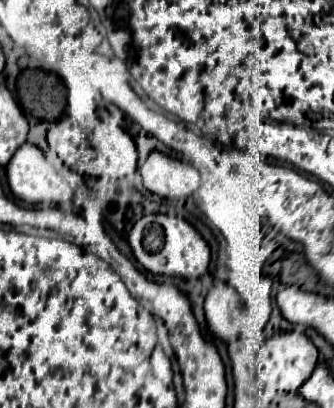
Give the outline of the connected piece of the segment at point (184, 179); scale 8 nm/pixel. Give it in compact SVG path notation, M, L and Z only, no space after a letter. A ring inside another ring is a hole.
M152 152L142 166L144 186L160 198L186 198L200 186L200 174L194 166L176 158Z

